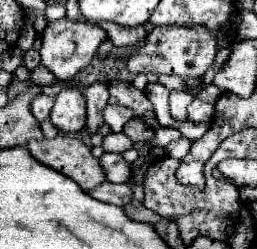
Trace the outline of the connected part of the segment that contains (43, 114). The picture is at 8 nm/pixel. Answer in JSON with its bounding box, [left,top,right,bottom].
[32,95,54,123]

